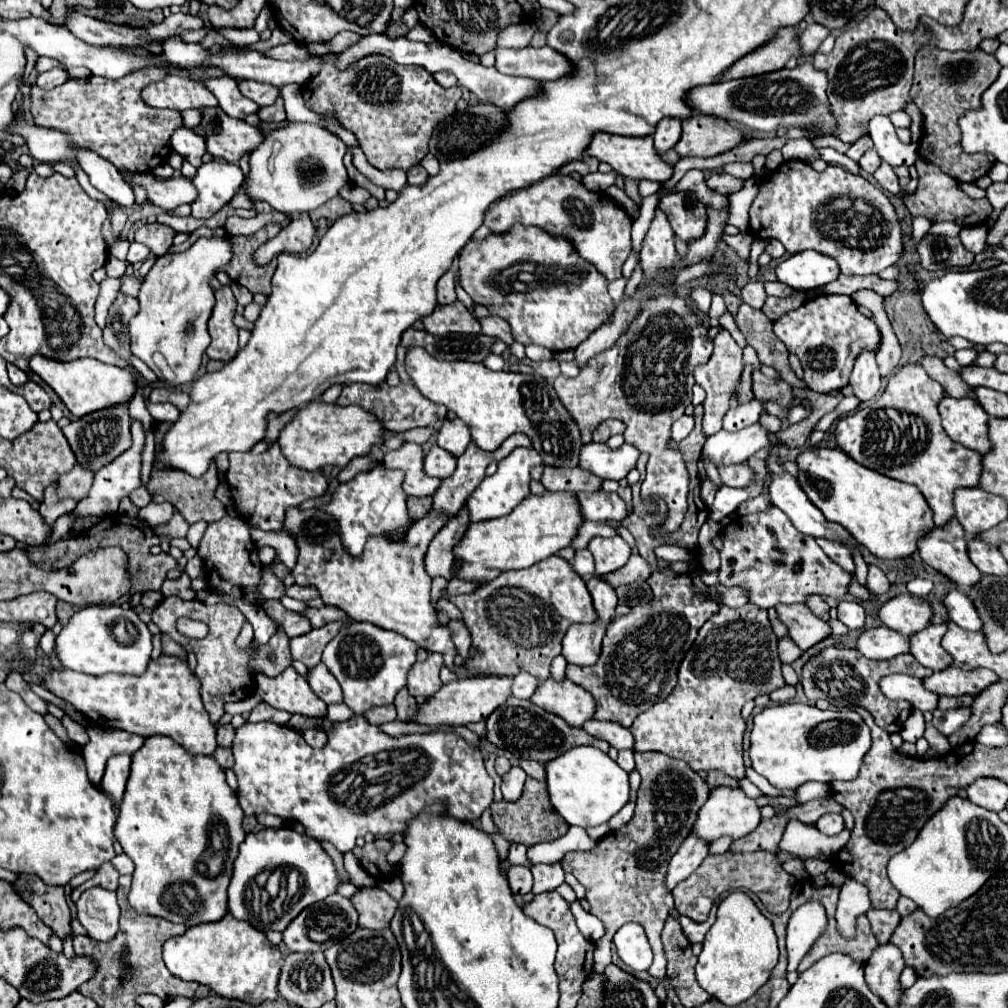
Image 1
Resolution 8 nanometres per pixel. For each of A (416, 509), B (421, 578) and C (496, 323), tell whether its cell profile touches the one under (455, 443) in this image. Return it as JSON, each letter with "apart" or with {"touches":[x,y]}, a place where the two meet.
{"A":"apart","B":"apart","C":"apart"}

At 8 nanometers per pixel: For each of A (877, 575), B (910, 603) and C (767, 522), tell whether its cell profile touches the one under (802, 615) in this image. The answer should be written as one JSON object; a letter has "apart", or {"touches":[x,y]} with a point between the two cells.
{"A":"apart","B":"apart","C":{"touches":[788,604]}}

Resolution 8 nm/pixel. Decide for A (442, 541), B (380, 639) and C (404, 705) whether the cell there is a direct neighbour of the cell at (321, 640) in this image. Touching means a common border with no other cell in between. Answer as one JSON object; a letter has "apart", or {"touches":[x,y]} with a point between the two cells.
{"A":"apart","B":{"touches":[329,641]},"C":"apart"}

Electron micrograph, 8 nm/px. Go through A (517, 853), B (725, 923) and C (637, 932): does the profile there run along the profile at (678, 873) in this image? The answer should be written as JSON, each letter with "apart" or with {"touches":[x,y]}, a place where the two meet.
{"A":"apart","B":"apart","C":"apart"}

